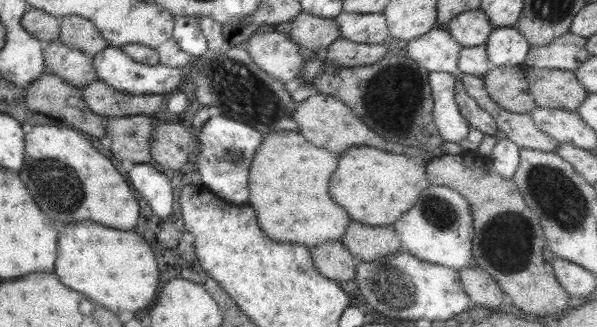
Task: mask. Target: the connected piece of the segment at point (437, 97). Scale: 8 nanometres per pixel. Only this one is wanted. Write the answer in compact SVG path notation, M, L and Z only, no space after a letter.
M429 72L428 85L433 97L431 116L438 135L448 143L458 143L466 139L469 126L459 112L454 94L455 79L450 73Z

